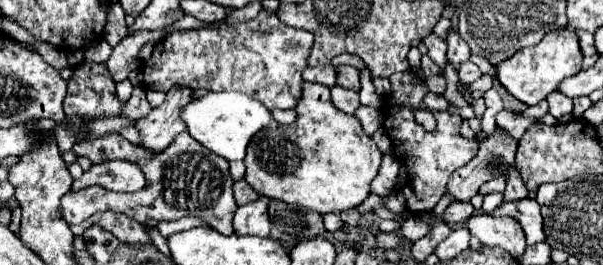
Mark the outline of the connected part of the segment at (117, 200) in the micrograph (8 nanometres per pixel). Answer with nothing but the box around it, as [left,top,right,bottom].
[61,131,237,235]

